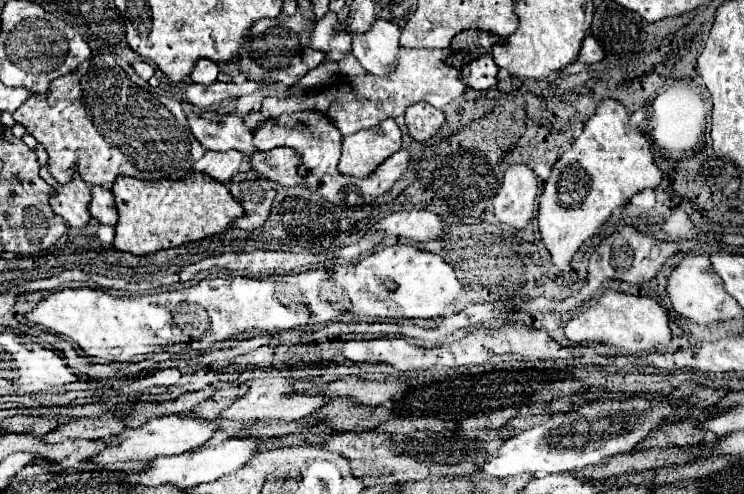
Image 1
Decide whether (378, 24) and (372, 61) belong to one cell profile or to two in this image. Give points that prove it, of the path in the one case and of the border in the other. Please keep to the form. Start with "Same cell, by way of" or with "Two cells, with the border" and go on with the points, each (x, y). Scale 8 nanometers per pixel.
Same cell, by way of (372, 54)

